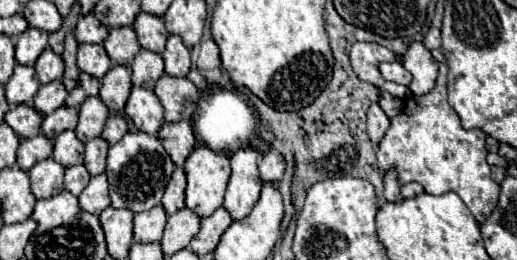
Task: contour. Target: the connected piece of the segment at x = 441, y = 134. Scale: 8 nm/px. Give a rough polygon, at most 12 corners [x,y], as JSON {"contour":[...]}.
{"contour":[[447,65],[409,97],[377,167],[425,193],[453,191],[483,223],[501,187],[485,133],[447,103]]}

